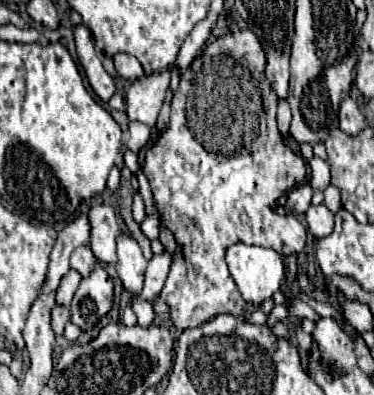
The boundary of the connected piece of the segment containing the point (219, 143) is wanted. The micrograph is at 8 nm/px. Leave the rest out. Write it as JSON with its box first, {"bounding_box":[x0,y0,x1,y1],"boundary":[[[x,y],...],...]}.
{"bounding_box":[144,32,308,330],"boundary":[[[240,32],[220,36],[208,44],[180,78],[180,112],[170,112],[168,128],[160,134],[158,142],[146,150],[144,174],[154,194],[160,226],[172,230],[178,242],[176,258],[160,292],[160,298],[170,308],[170,320],[178,330],[196,328],[218,314],[246,314],[246,302],[238,294],[224,260],[228,246],[244,242],[272,248],[282,256],[290,256],[298,254],[306,242],[306,230],[296,216],[278,216],[270,208],[286,190],[306,180],[308,166],[302,156],[294,154],[284,144],[282,134],[276,128],[278,98],[264,76],[264,50],[260,48],[250,52],[252,54],[240,52]]]}

